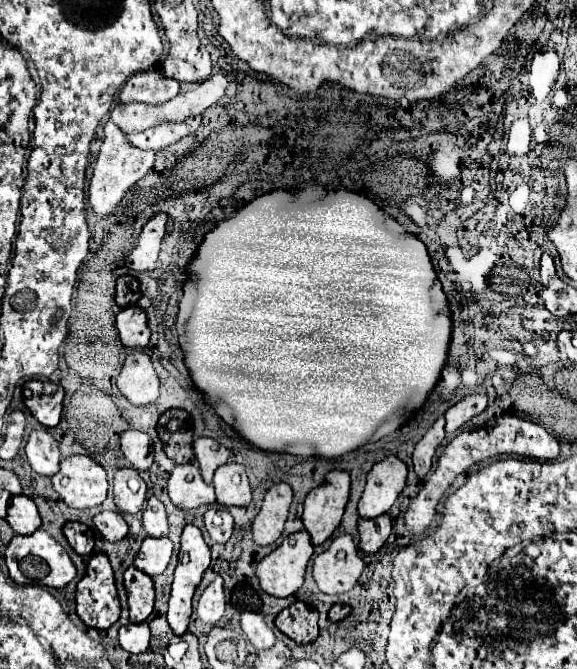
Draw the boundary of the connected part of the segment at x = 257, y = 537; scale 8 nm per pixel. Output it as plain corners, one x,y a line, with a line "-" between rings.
287,483
273,485
263,499
261,511
253,521
253,541
257,545
271,545
283,533
293,491

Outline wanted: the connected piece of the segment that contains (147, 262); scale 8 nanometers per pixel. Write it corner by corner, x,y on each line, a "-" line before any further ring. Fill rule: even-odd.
157,213
153,215
147,225
143,227
139,241
135,249
127,257
127,265
133,271
153,271
157,263
157,255
161,249
161,241
167,231
167,213

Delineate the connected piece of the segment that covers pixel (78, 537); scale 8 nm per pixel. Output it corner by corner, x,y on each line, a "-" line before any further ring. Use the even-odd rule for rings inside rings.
65,523
63,527
63,535
67,537
69,545
79,553
79,555
91,555
93,551
93,545
95,545
95,535
93,531
83,525
83,523

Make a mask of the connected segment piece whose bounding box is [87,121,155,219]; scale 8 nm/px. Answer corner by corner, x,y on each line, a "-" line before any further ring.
109,121
105,125
103,145
101,145
99,157
95,161
93,177
91,177
91,183
89,183
89,197
87,197
87,201
89,201
89,207
91,207
91,215
95,219
105,219
107,215
111,215
119,207
119,203
123,201
125,193
141,177
145,177
151,171
153,161
155,161
155,153
153,151
143,151
143,149
131,145
127,141
127,137
123,135
123,131

